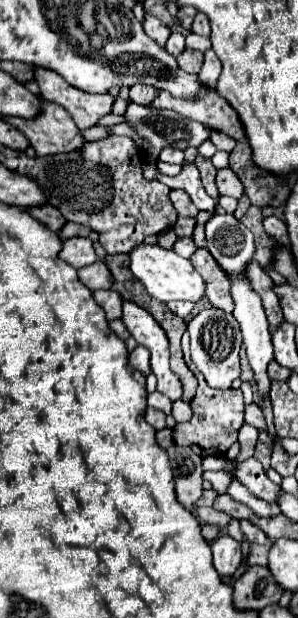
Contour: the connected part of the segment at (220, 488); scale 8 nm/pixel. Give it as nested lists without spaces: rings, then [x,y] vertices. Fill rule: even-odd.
[[[206,471],[204,479],[208,479],[212,483],[212,489],[216,493],[226,493],[230,487],[230,481],[232,481],[228,473],[212,473],[212,471]]]

